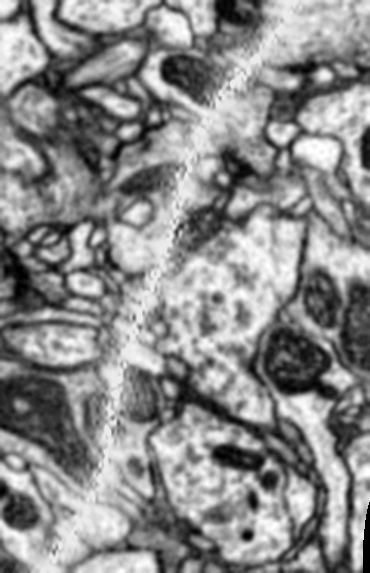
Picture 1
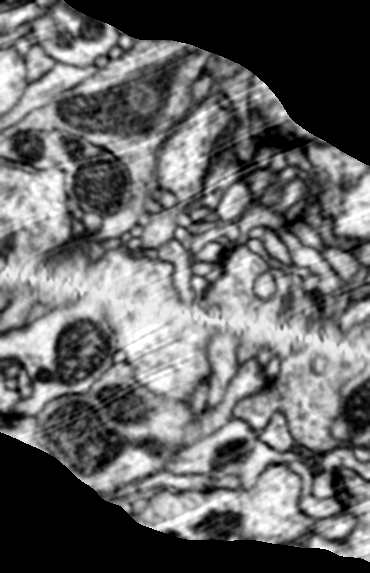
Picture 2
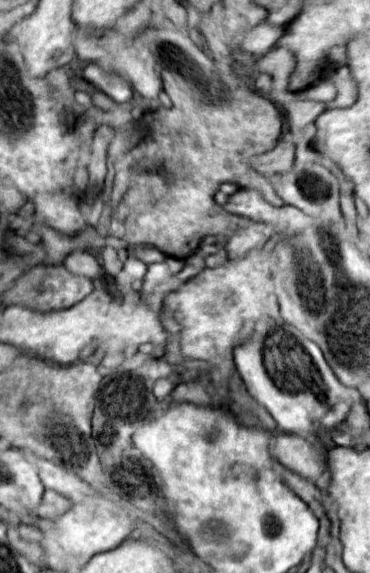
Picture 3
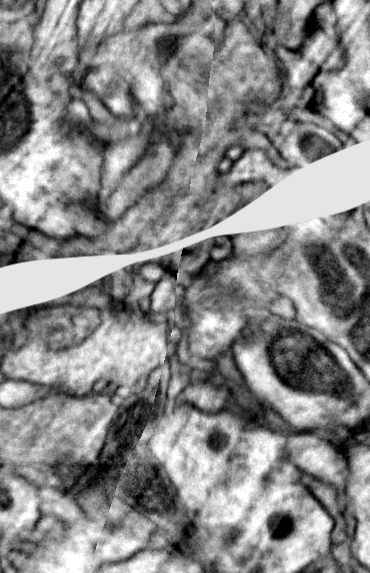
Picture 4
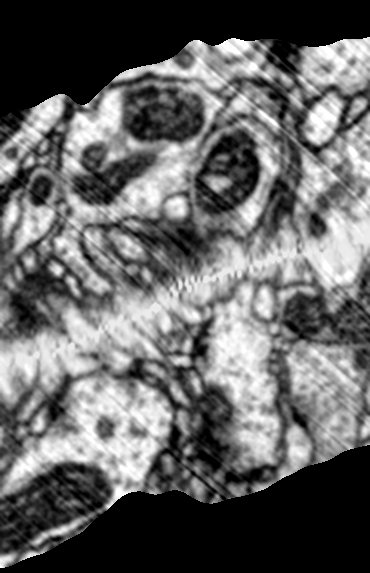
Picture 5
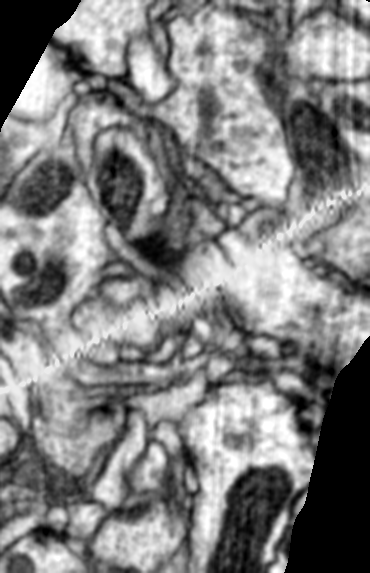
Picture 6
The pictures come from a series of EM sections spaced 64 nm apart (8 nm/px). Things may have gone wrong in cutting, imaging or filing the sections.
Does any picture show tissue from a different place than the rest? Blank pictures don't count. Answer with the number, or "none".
none

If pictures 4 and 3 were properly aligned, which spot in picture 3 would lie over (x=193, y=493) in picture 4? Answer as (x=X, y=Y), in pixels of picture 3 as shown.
(x=184, y=484)

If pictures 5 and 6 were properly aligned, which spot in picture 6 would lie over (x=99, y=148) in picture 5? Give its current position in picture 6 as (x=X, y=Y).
(x=23, y=251)

